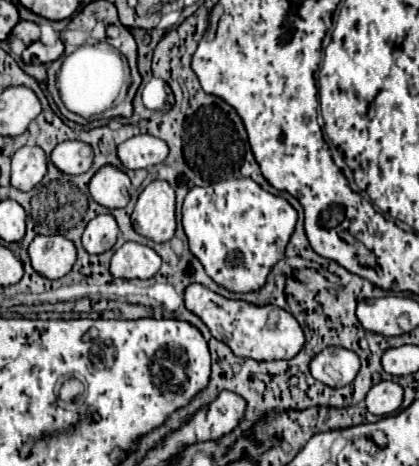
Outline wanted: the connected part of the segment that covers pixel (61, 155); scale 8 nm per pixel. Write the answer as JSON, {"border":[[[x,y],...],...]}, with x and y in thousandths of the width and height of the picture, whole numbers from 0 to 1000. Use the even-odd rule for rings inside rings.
{"border":[[[148,303],[129,315],[119,341],[158,376],[205,371],[220,354],[220,315],[196,303]]]}

